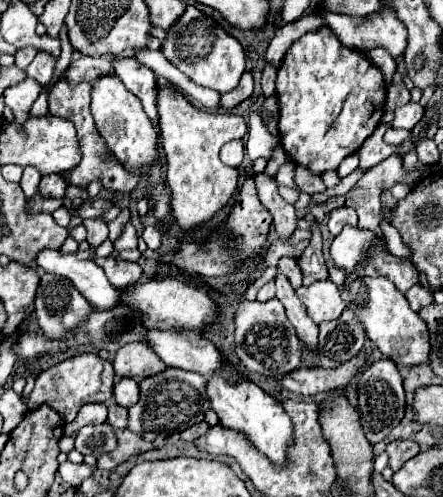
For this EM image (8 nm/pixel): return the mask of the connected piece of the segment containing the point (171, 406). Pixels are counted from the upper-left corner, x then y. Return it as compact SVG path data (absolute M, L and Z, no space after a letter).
M166 368L160 374L144 378L140 382L140 400L132 408L128 408L128 430L142 434L146 442L154 442L204 420L204 412L210 408L204 384L204 376L178 368Z

